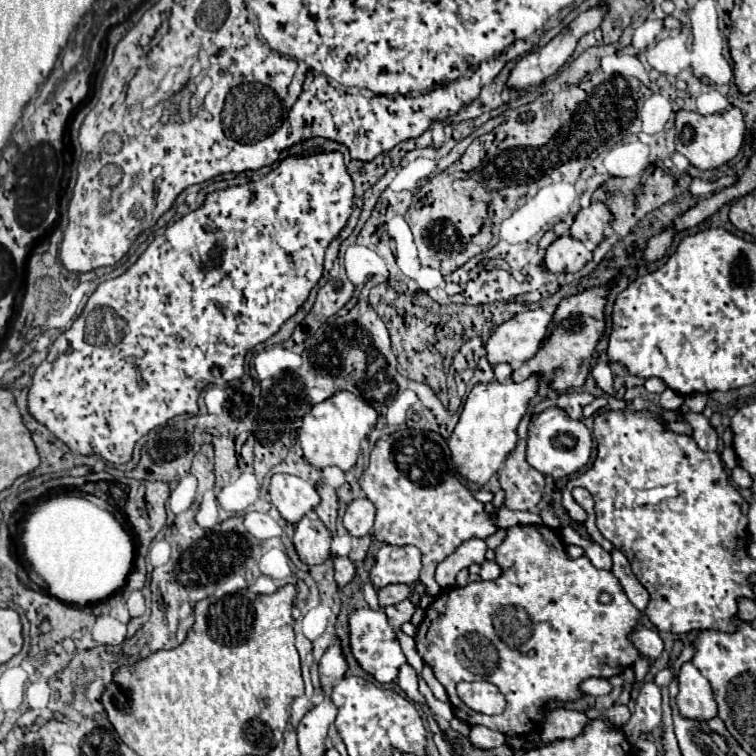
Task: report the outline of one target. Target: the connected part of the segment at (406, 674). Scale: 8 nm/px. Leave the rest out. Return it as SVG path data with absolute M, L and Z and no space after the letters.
M404 663L404 665L400 667L400 673L398 673L398 685L400 685L400 689L402 689L412 701L416 701L418 705L422 705L424 699L420 699L422 695L418 693L418 673L414 671L412 665Z

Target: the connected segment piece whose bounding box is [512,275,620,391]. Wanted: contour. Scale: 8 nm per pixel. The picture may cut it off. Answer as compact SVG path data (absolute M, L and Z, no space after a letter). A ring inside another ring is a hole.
M620 275L610 279L606 285L590 287L578 295L570 295L560 301L554 321L548 327L548 335L542 341L538 353L524 361L516 371L514 371L514 381L524 381L532 373L542 375L544 381L550 383L556 391L566 391L566 389L580 389L586 381L586 375L590 373L590 359L596 349L596 343L604 337L606 331L606 319L604 319L604 307L606 307L606 295L608 291L618 283Z

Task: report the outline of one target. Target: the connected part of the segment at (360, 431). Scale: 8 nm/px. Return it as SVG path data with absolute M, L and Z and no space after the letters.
M338 391L330 399L318 403L312 407L308 415L304 415L302 427L298 431L298 441L302 445L304 457L310 465L324 469L330 465L340 467L342 471L348 471L356 465L360 443L368 437L368 433L376 427L376 411L362 399L358 399L350 391Z

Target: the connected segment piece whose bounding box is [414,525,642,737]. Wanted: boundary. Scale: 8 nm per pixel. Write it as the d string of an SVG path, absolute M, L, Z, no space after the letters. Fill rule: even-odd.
M516 525L506 531L504 541L496 549L496 563L502 575L494 581L470 581L466 587L452 587L444 591L426 609L424 621L416 631L416 649L420 657L432 667L436 679L444 685L454 717L472 725L484 725L488 729L500 731L506 737L518 737L528 733L538 733L546 717L546 703L550 701L576 701L582 697L580 685L590 677L614 677L624 669L632 667L640 653L628 641L628 633L636 627L640 611L628 601L620 581L610 573L596 569L588 557L570 559L566 545L558 531L546 525ZM556 537L556 545L548 539ZM600 591L612 595L610 605L598 601ZM476 675L484 681L496 685L506 697L506 709L502 715L484 717L468 709L456 695L456 685L460 681L476 681Z

